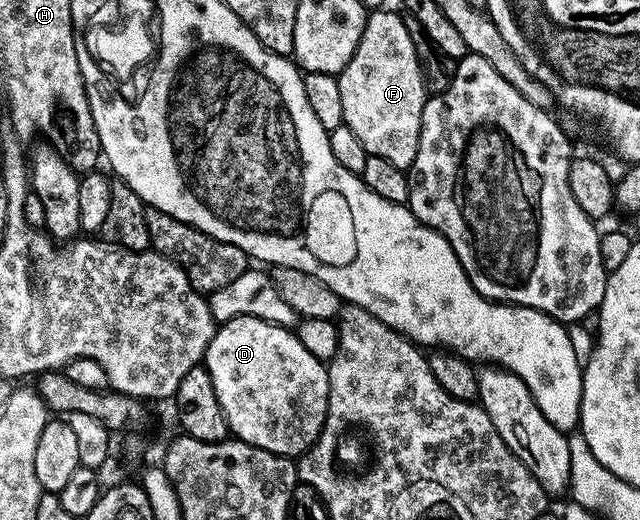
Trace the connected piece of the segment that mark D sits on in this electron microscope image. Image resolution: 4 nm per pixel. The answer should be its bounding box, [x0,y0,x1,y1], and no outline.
[202,316,327,458]

